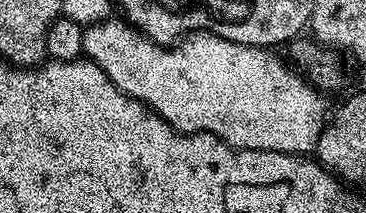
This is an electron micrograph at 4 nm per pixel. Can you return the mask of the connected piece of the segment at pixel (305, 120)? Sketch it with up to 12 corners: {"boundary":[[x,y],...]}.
{"boundary":[[124,19],[82,53],[179,134],[312,153],[318,89],[276,51]]}

